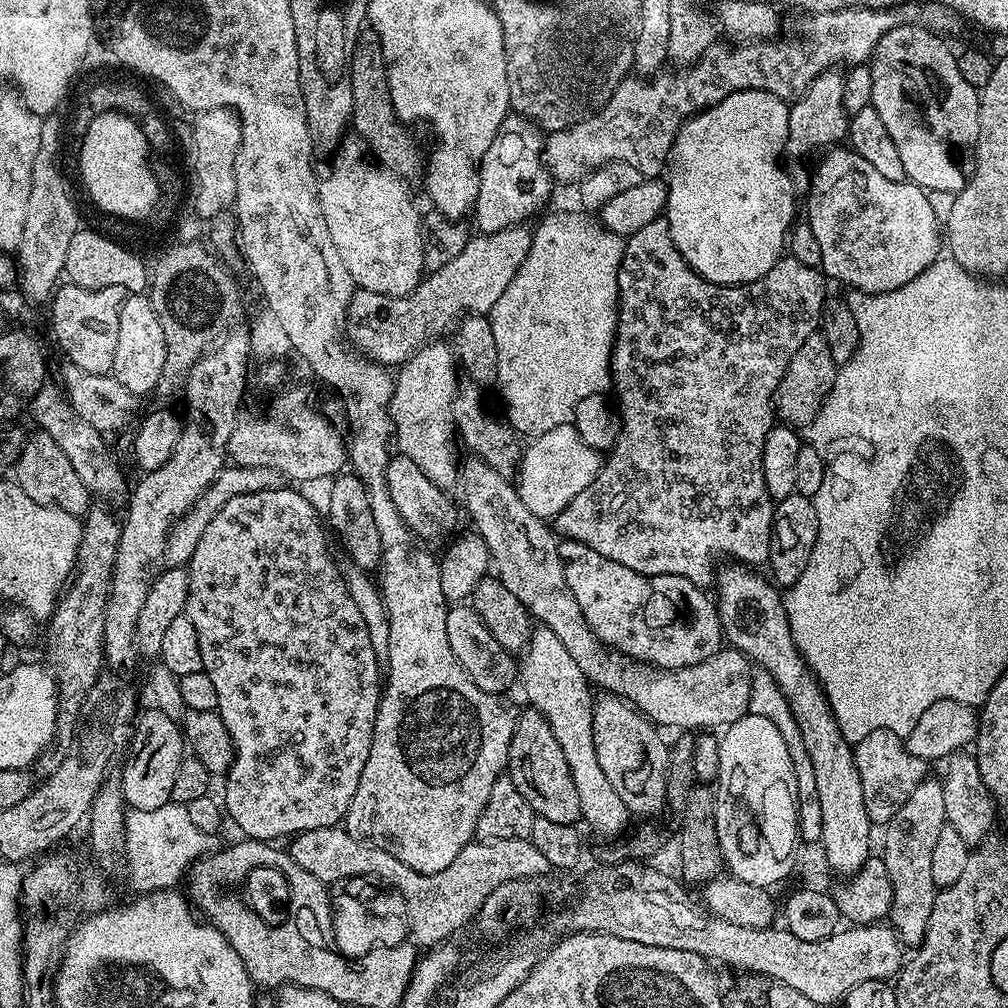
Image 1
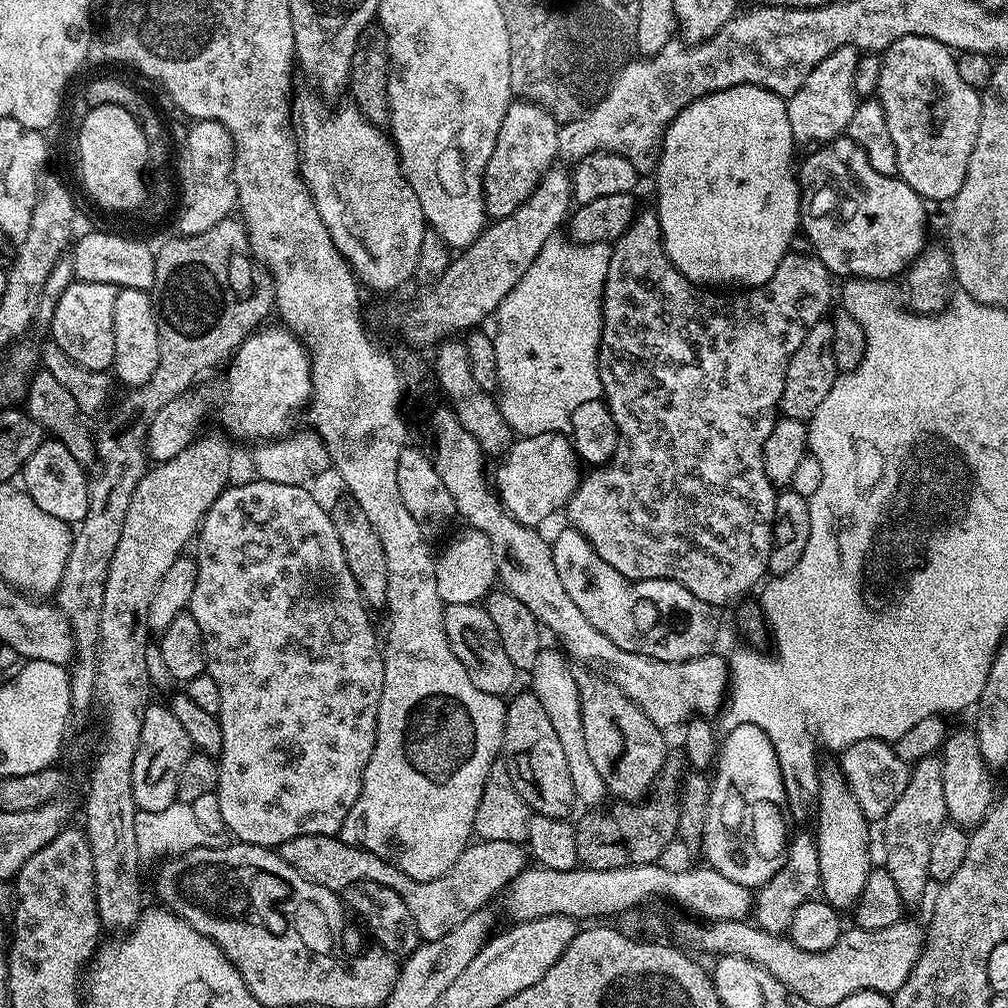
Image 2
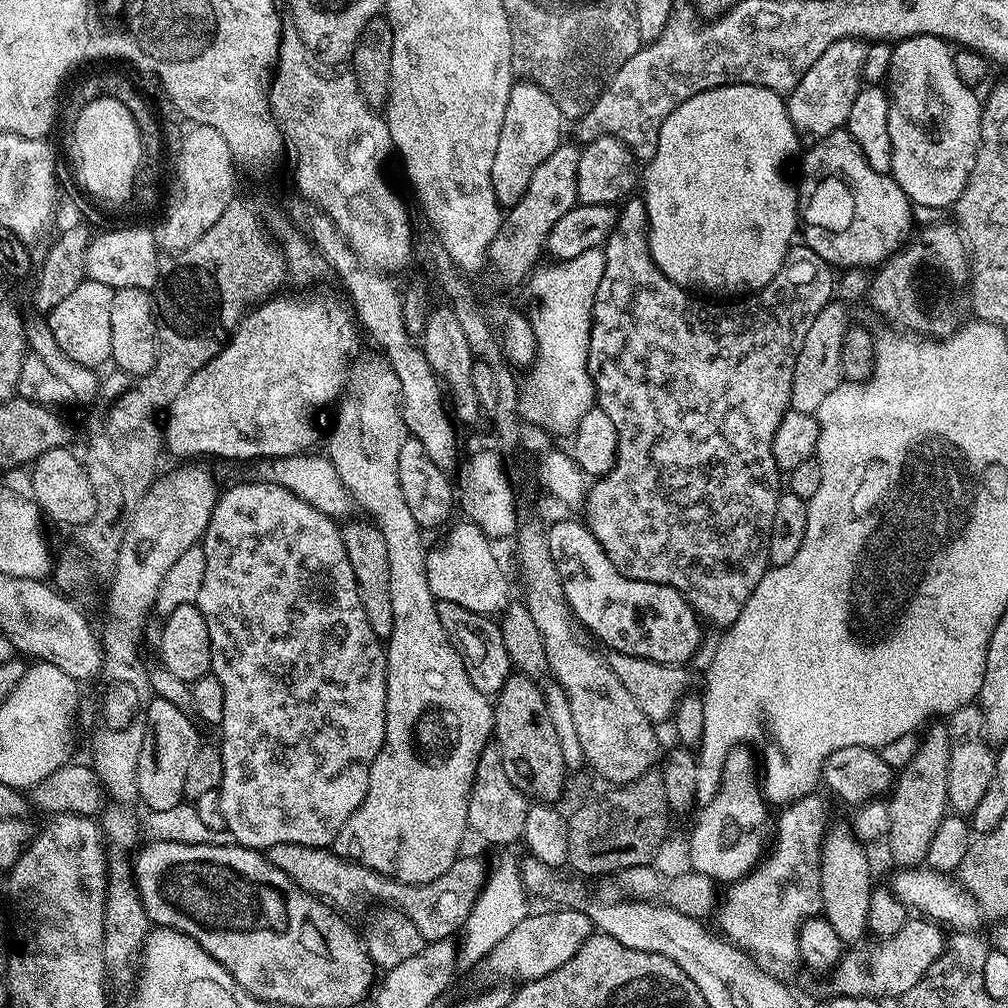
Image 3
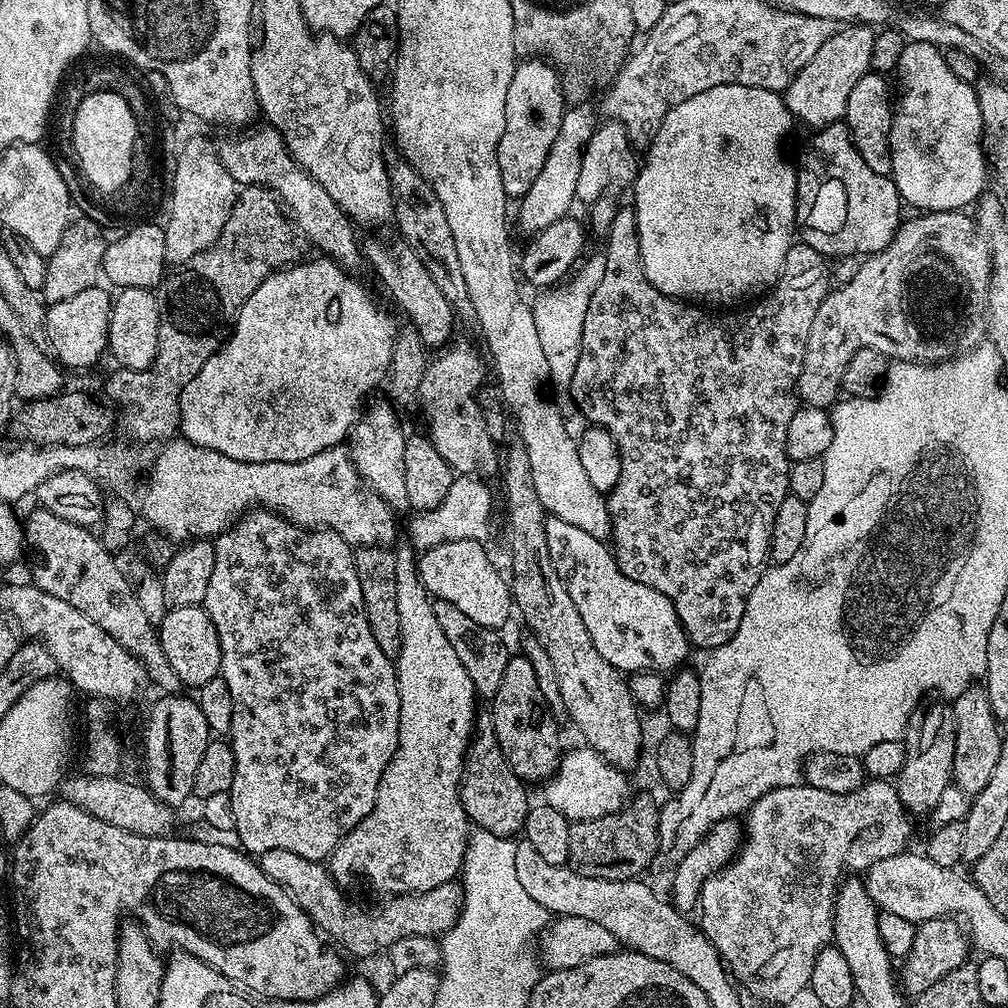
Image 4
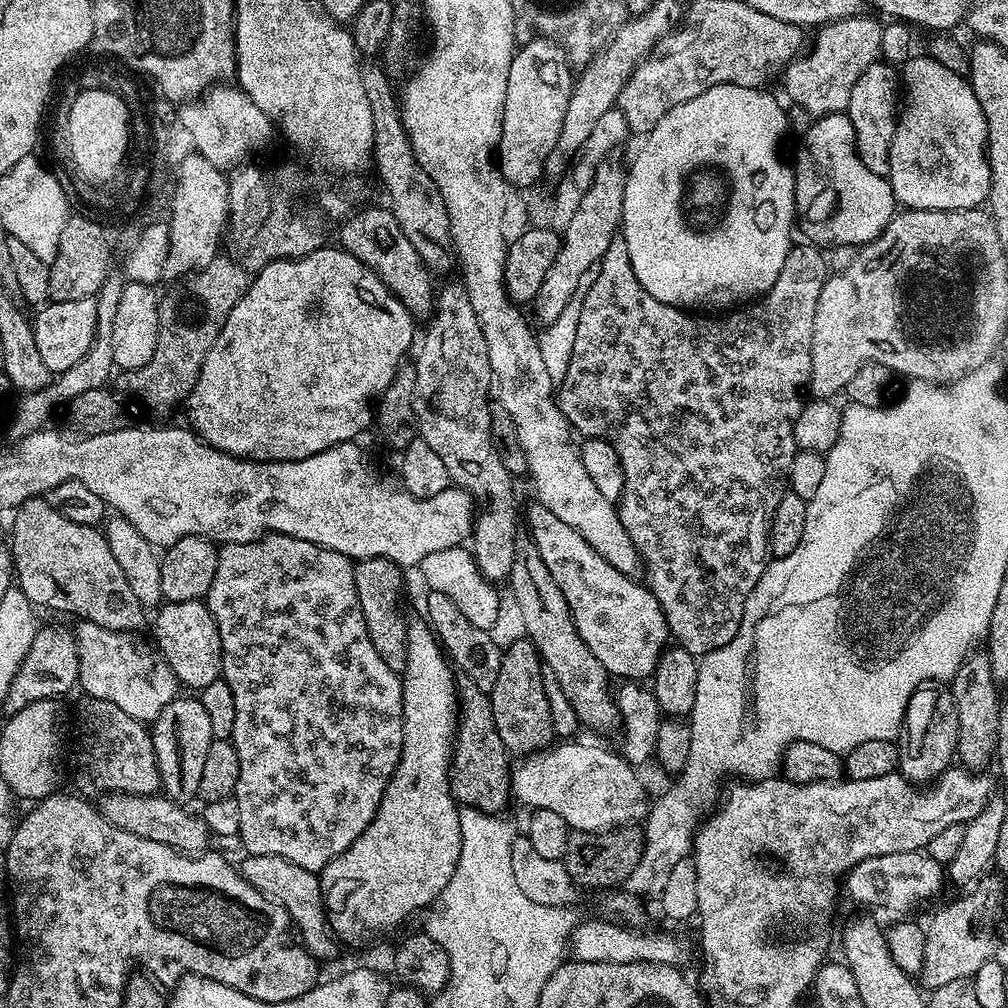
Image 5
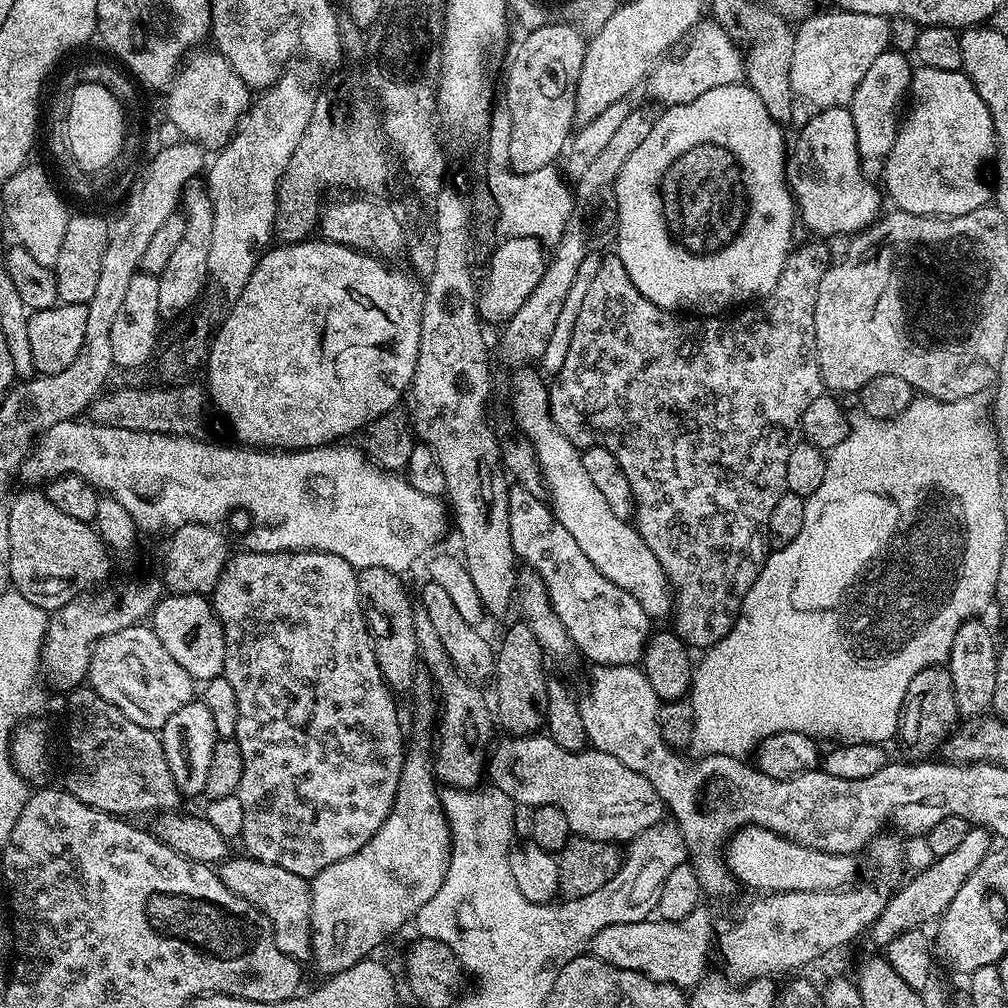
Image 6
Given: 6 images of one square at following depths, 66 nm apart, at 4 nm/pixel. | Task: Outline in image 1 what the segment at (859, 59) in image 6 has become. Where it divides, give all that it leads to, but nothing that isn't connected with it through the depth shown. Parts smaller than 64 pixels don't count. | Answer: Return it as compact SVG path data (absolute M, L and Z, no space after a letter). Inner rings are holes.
M839 71L818 74L818 78L814 78L814 82L810 82L806 91L789 107L788 141L784 144L787 159L800 160L815 148L827 150L847 137L850 115L844 108L843 84L844 76Z

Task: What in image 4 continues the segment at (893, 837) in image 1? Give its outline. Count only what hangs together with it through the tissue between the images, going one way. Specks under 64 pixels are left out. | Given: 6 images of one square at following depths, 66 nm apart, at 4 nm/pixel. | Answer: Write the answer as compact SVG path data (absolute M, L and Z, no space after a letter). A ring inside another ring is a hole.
M947 703L932 704L924 713L919 713L920 721L915 721L911 733L912 744L907 745L904 765L896 777L896 793L909 814L913 817L927 817L938 806L942 790L952 784L952 767L954 766L954 738L956 737L956 719Z

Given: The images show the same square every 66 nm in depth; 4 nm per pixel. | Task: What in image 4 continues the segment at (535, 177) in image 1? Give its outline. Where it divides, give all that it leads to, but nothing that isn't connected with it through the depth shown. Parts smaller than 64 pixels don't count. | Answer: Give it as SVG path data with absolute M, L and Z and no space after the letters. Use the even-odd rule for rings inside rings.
M524 58L517 63L510 78L510 90L506 90L506 130L502 130L502 142L498 142L496 161L504 192L509 198L519 198L530 190L536 170L546 162L558 126L566 111L564 91L560 88L560 75L544 58Z

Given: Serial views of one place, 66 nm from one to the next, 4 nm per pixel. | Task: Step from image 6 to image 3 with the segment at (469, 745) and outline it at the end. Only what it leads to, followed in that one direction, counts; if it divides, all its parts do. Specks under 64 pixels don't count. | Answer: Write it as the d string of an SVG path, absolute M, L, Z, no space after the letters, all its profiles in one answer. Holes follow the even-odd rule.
M495 746L485 748L476 764L472 789L468 795L468 827L477 832L488 844L512 844L521 839L526 826L530 804L525 796L510 782L506 766L502 766L500 751Z

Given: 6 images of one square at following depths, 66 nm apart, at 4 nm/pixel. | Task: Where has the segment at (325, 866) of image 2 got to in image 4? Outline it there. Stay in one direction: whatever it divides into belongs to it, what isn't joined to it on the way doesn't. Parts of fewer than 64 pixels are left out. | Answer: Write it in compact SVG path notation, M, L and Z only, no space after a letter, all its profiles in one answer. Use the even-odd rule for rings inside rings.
M266 850L259 853L258 863L270 879L282 885L295 898L300 909L333 945L345 944L352 956L372 956L379 948L387 949L390 943L388 928L397 937L439 937L451 928L464 904L463 887L449 882L434 886L434 890L392 896L389 904L377 914L376 920L372 920L370 913L359 912L354 905L348 904L346 897L340 896L341 885L332 879L331 871L321 861L302 858L302 854L293 854L291 850Z

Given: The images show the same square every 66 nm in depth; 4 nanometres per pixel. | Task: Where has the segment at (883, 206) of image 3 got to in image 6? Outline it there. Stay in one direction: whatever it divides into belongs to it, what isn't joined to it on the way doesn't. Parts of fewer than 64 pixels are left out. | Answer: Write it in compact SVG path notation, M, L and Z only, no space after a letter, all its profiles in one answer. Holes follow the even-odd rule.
M851 107L822 108L811 114L813 116L801 126L800 133L796 136L796 145L793 148L791 145L786 156L786 175L794 208L798 213L799 223L801 220L816 235L813 237L844 236L843 238L848 238L857 232L864 231L881 215L880 196L882 200L882 192L873 181L867 180L860 169L858 134L854 134Z

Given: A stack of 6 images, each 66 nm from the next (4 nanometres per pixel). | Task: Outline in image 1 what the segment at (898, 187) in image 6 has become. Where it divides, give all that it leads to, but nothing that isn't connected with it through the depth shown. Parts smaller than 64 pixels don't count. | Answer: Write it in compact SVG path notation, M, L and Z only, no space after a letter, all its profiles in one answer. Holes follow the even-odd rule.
M899 24L894 30L882 34L878 46L872 51L870 67L873 76L871 107L878 110L886 134L894 138L898 154L902 157L902 170L911 183L929 193L948 192L955 194L963 190L966 179L964 151L971 149L980 129L980 94L962 78L958 71L957 53L943 44L937 33L930 32L919 24Z

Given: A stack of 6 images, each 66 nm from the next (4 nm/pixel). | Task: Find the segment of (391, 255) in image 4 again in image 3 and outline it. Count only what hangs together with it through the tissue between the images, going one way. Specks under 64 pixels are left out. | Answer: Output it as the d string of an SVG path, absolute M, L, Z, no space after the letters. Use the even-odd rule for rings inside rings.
M448 306L435 308L433 307L427 313L425 332L422 337L422 347L426 354L426 362L430 362L430 366L434 369L436 375L440 377L441 381L446 382L447 387L448 384L452 387L450 406L454 411L455 419L461 425L463 425L462 423L476 424L479 420L483 421L485 415L481 408L481 402L478 400L478 385L476 385L476 376L472 373L474 359L470 352L469 343L466 342L461 324L454 318L454 310Z

